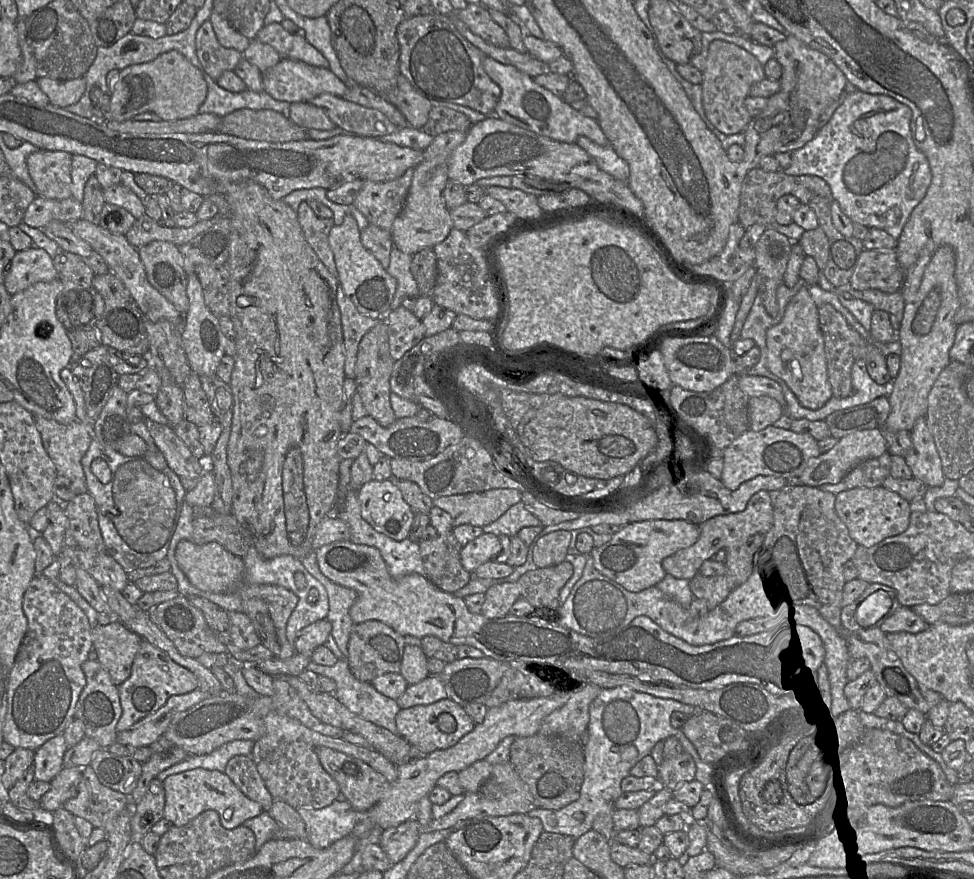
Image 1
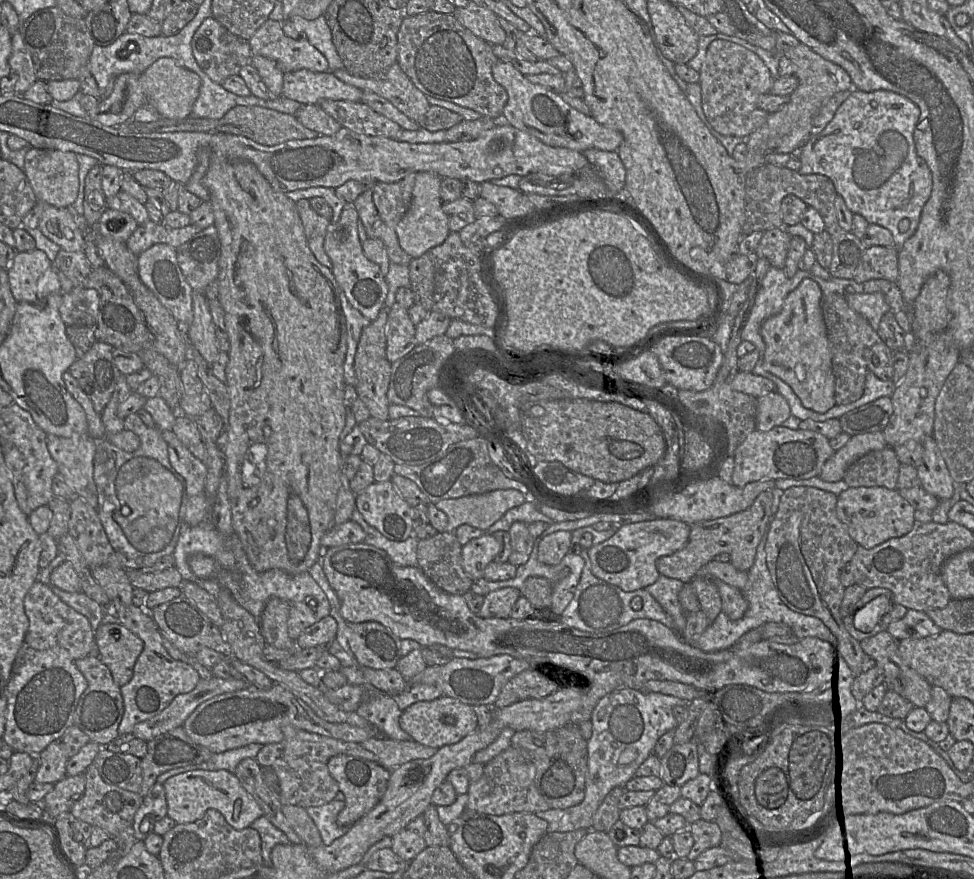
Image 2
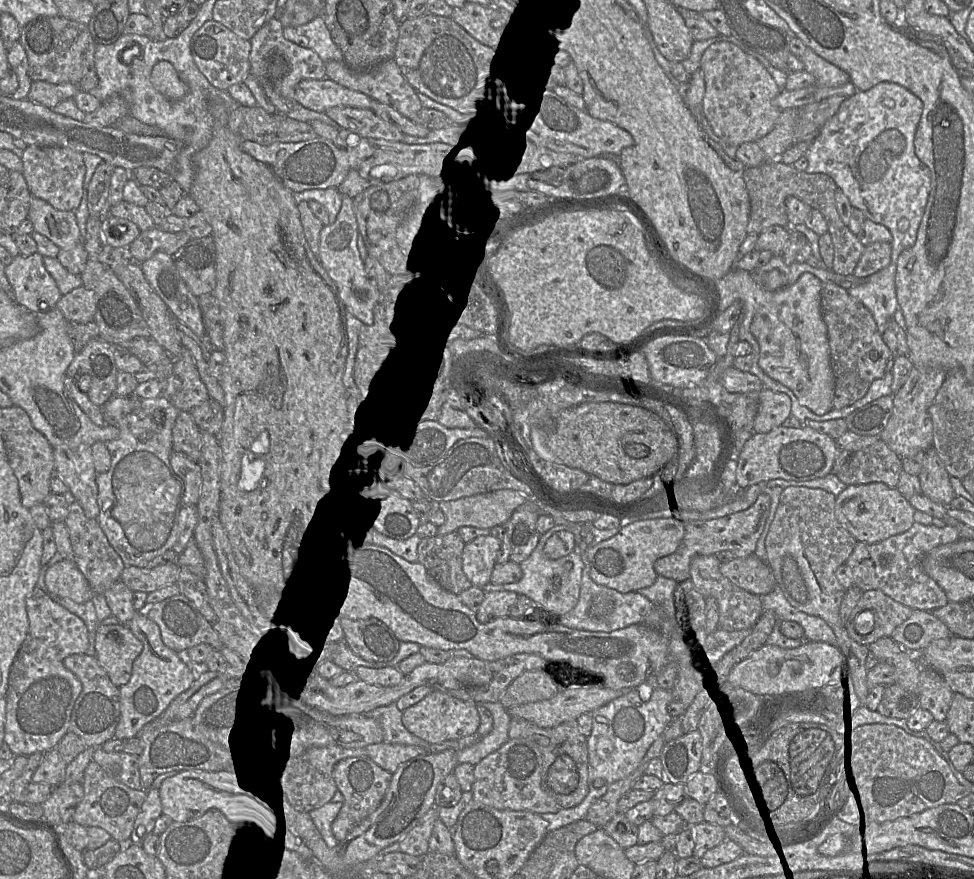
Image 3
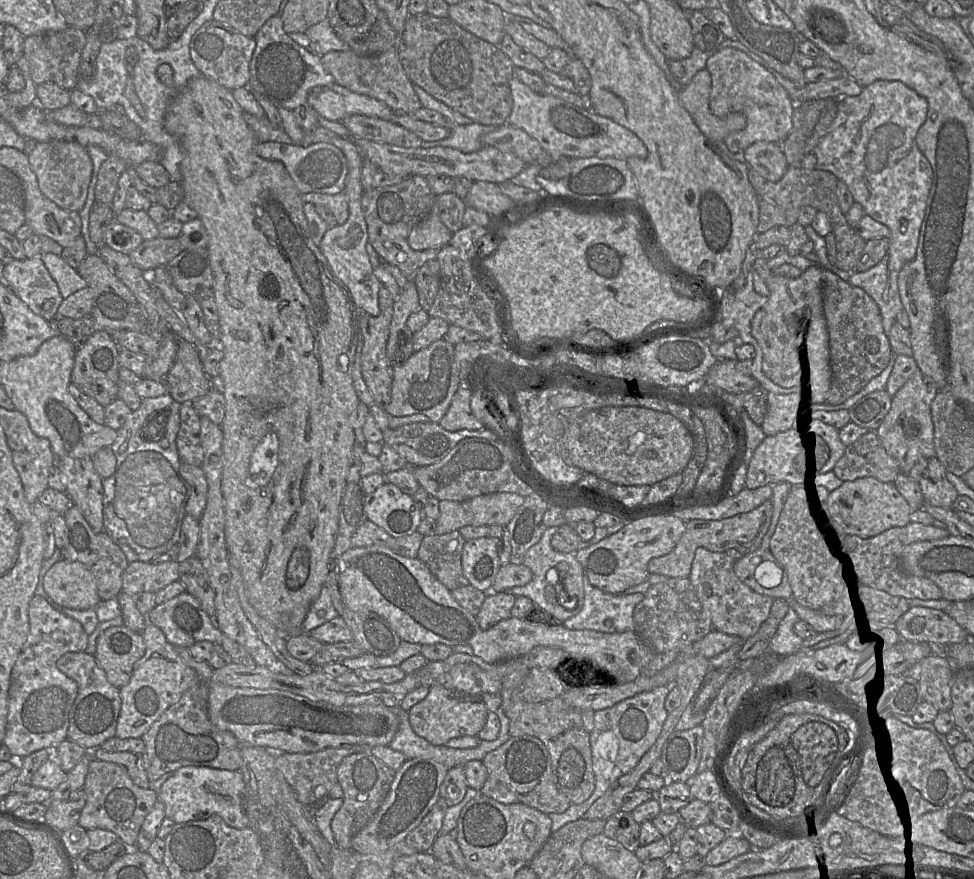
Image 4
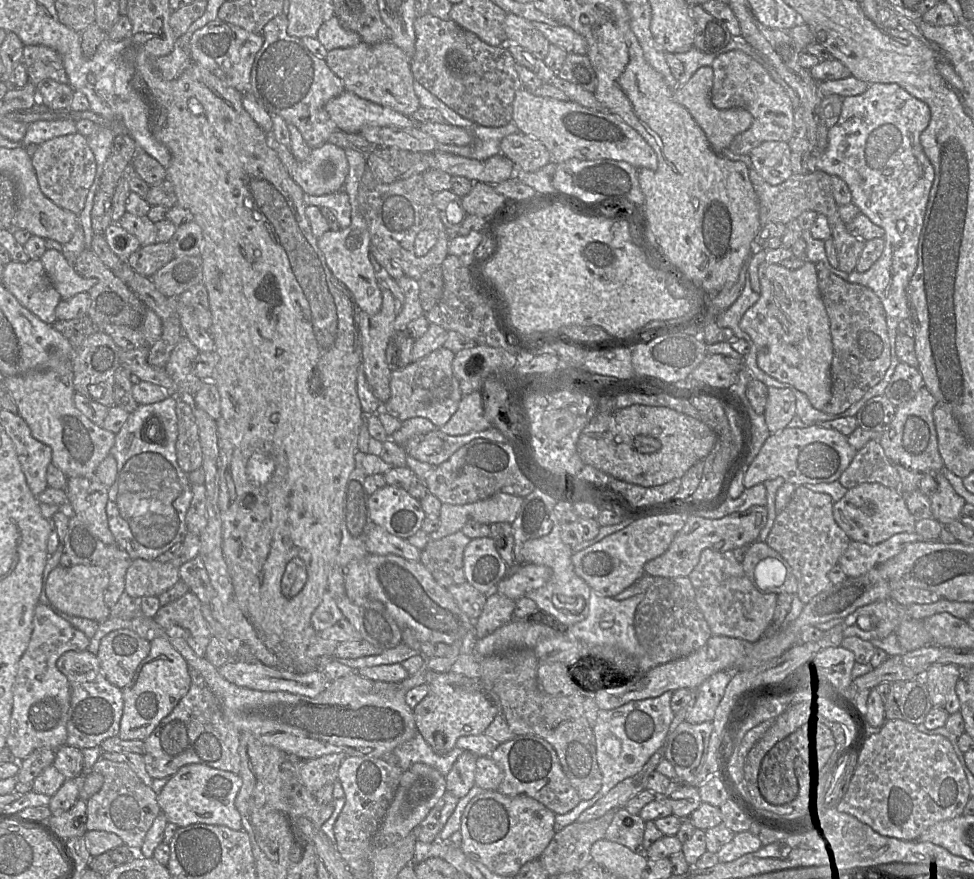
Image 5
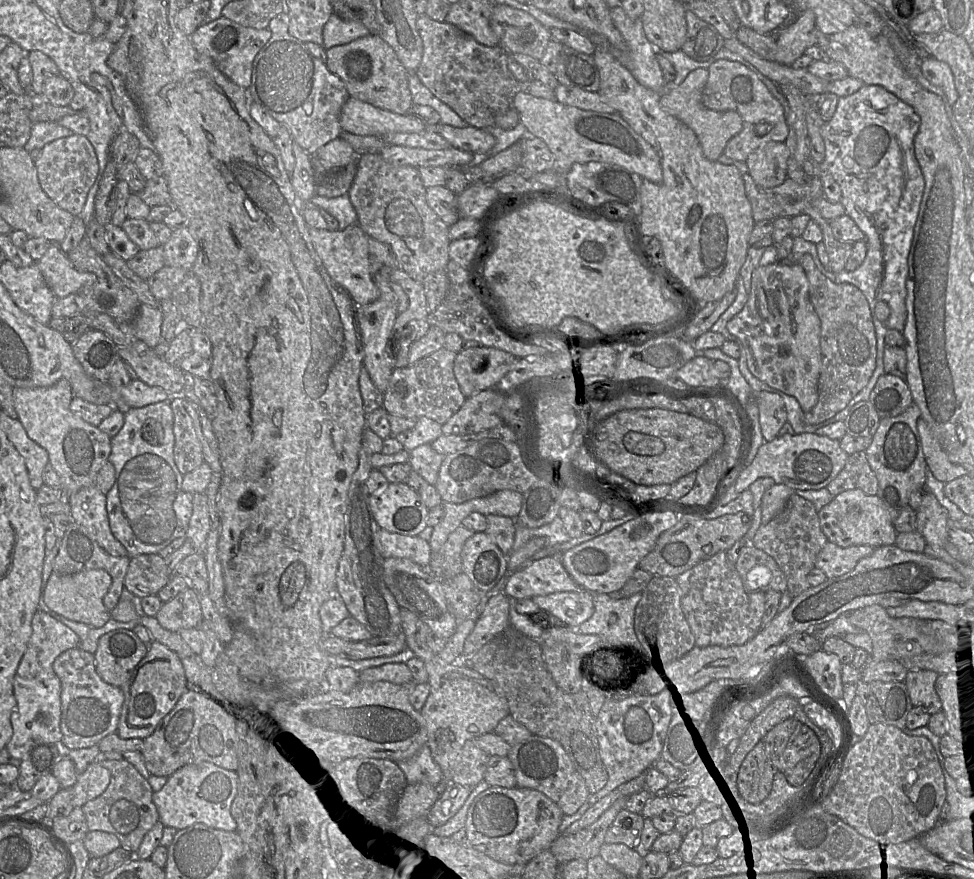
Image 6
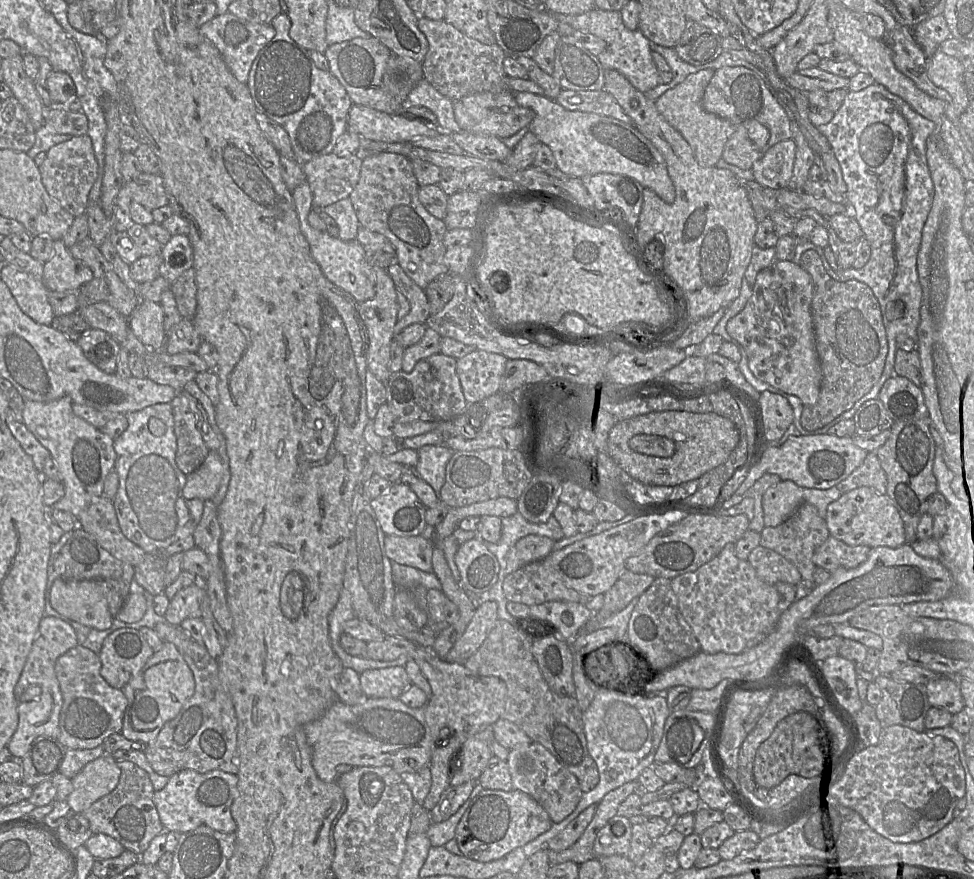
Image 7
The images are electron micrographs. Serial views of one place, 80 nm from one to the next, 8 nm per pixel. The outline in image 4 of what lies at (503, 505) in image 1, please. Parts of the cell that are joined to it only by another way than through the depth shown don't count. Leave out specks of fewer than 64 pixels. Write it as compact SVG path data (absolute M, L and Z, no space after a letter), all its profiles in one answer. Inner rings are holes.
M491 493L464 501L441 500L434 535L458 531L464 526L507 526L524 499L515 493Z

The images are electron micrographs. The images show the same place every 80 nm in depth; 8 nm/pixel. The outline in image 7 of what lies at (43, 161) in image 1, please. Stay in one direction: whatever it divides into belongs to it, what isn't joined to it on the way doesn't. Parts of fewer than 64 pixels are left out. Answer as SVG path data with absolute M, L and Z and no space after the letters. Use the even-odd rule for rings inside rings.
M85 134L51 147L38 167L47 193L75 217L86 215L89 193L98 177L98 165L91 138Z

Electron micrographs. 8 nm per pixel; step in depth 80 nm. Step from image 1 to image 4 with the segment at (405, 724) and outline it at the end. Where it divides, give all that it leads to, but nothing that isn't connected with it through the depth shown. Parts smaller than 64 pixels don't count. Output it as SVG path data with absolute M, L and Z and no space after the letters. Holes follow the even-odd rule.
M441 684L430 686L427 696L408 711L414 732L435 746L445 746L452 738L477 736L485 725L488 709L480 697L445 688Z

